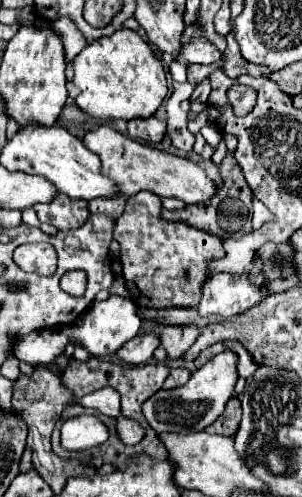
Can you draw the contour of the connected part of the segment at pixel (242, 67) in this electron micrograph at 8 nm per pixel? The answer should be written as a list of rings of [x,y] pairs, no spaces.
[[[227,37],[227,51],[223,53],[225,57],[225,63],[223,63],[223,69],[227,71],[229,77],[239,77],[239,73],[249,73],[253,77],[267,77],[271,71],[267,71],[267,67],[259,67],[259,65],[253,65],[249,61],[245,61],[239,53],[239,45],[235,43],[235,39]]]

